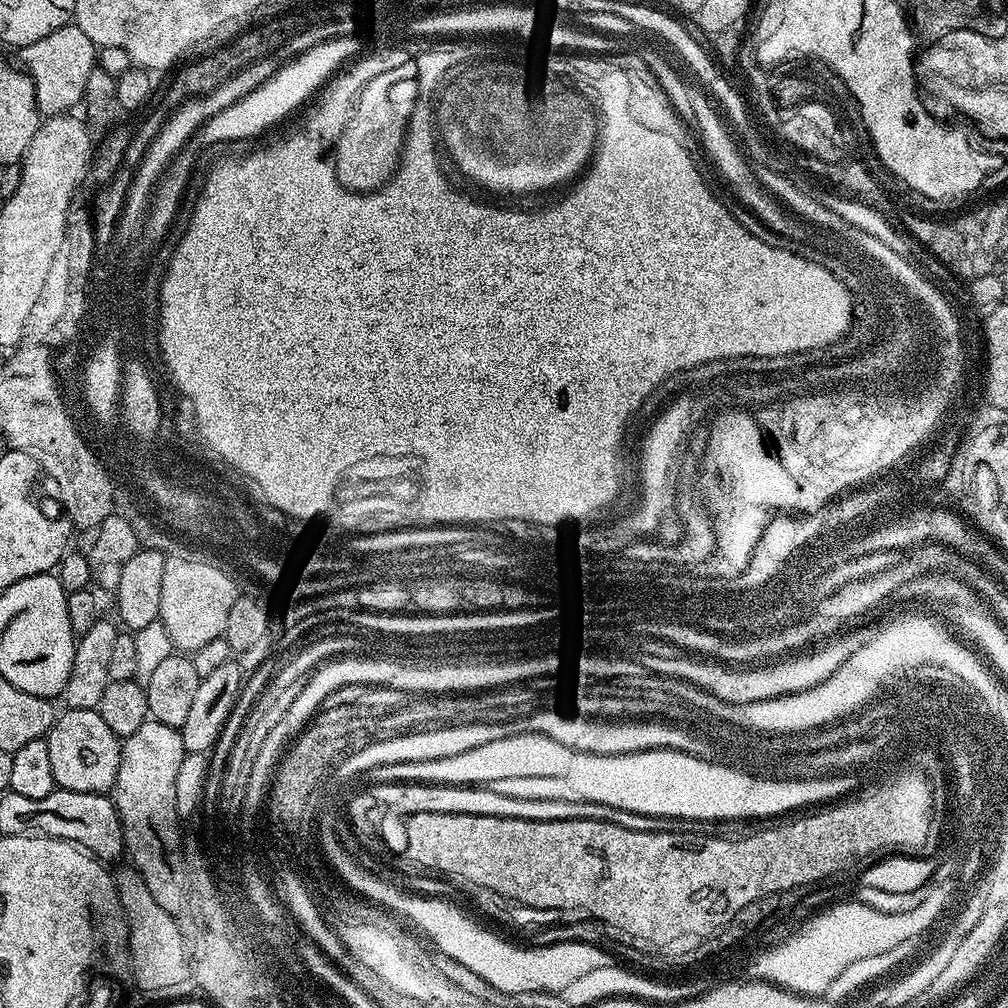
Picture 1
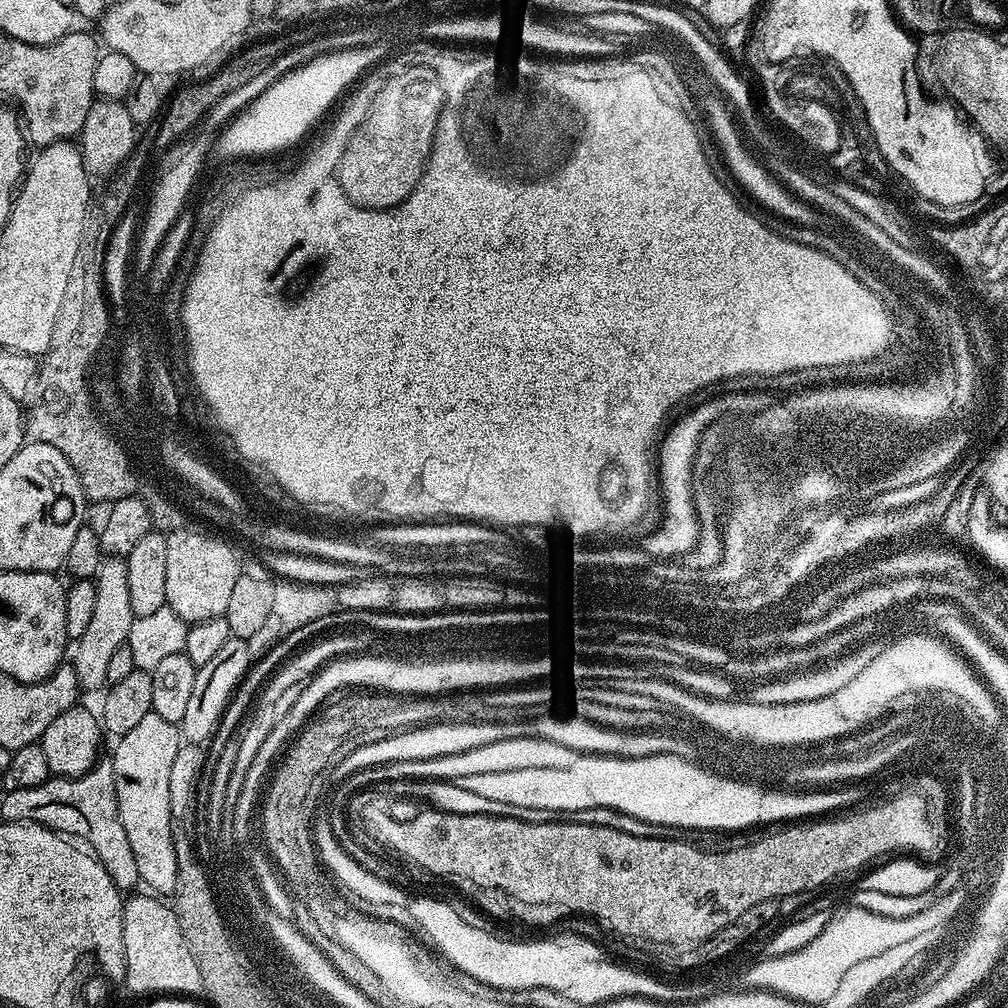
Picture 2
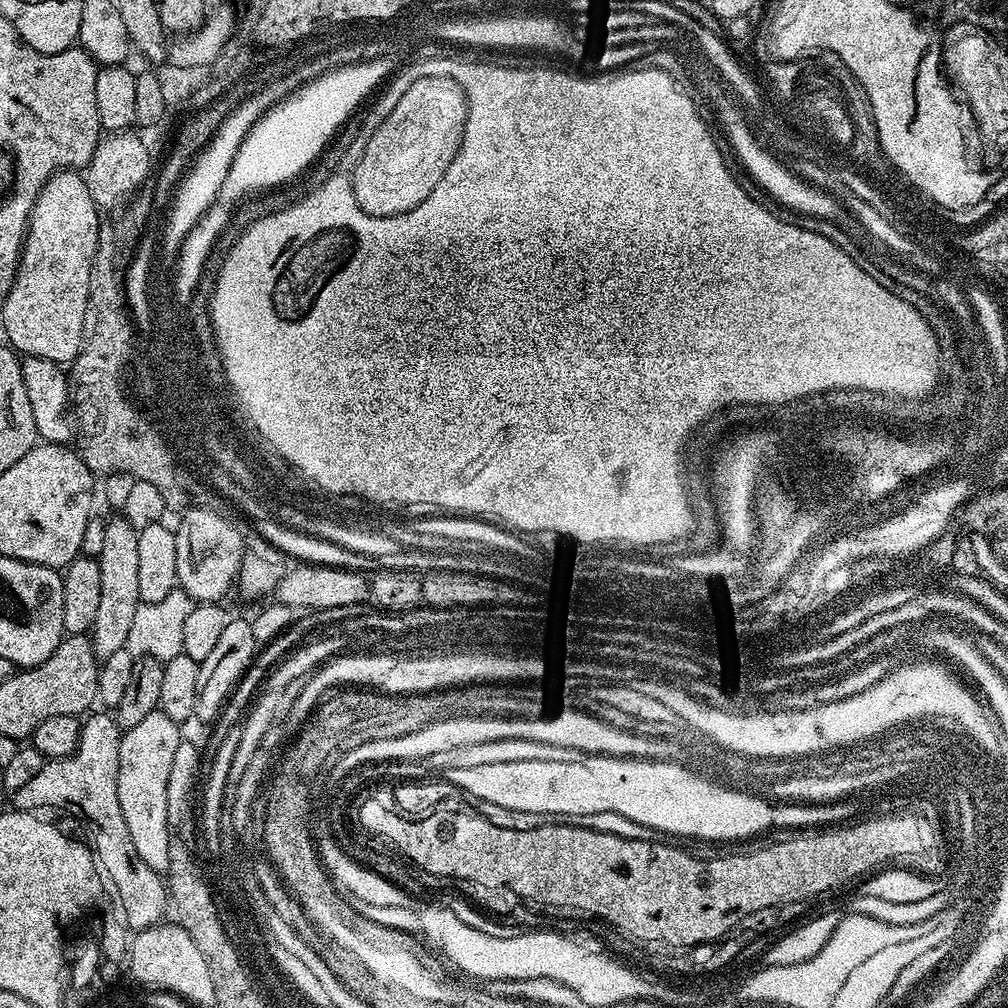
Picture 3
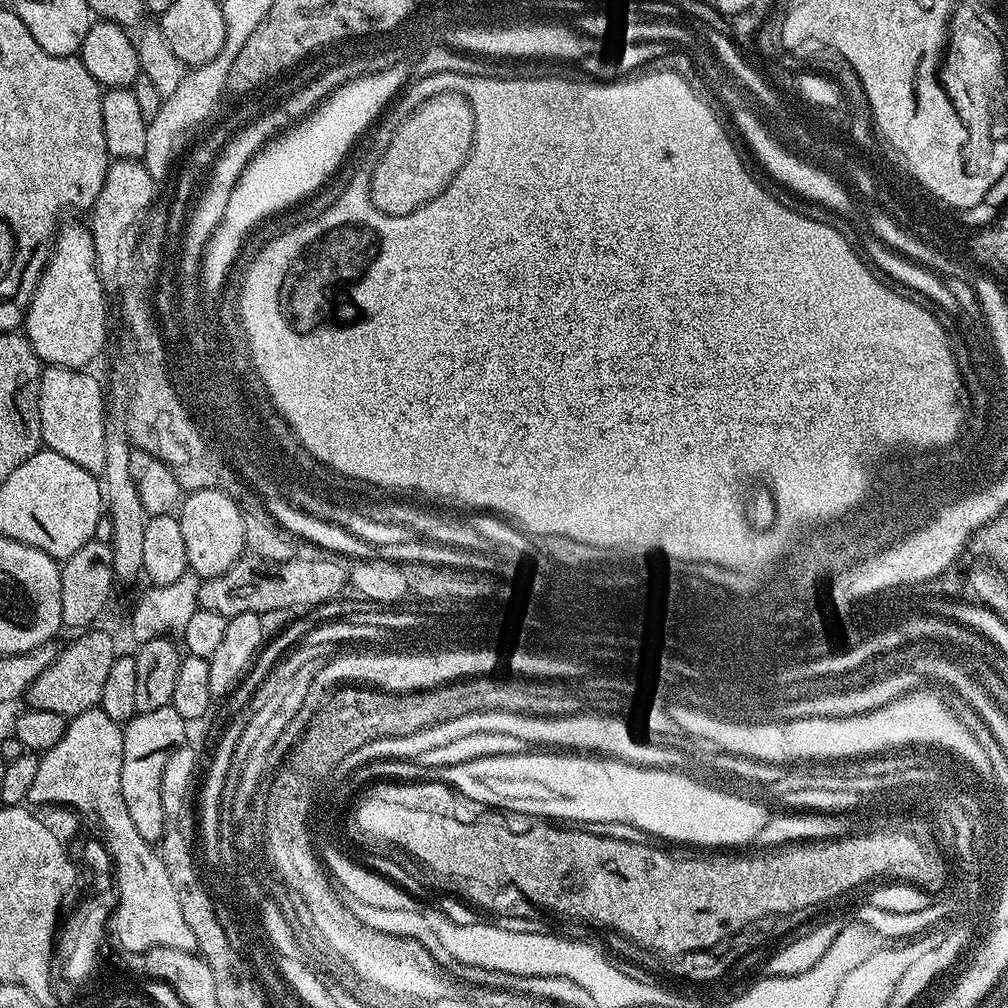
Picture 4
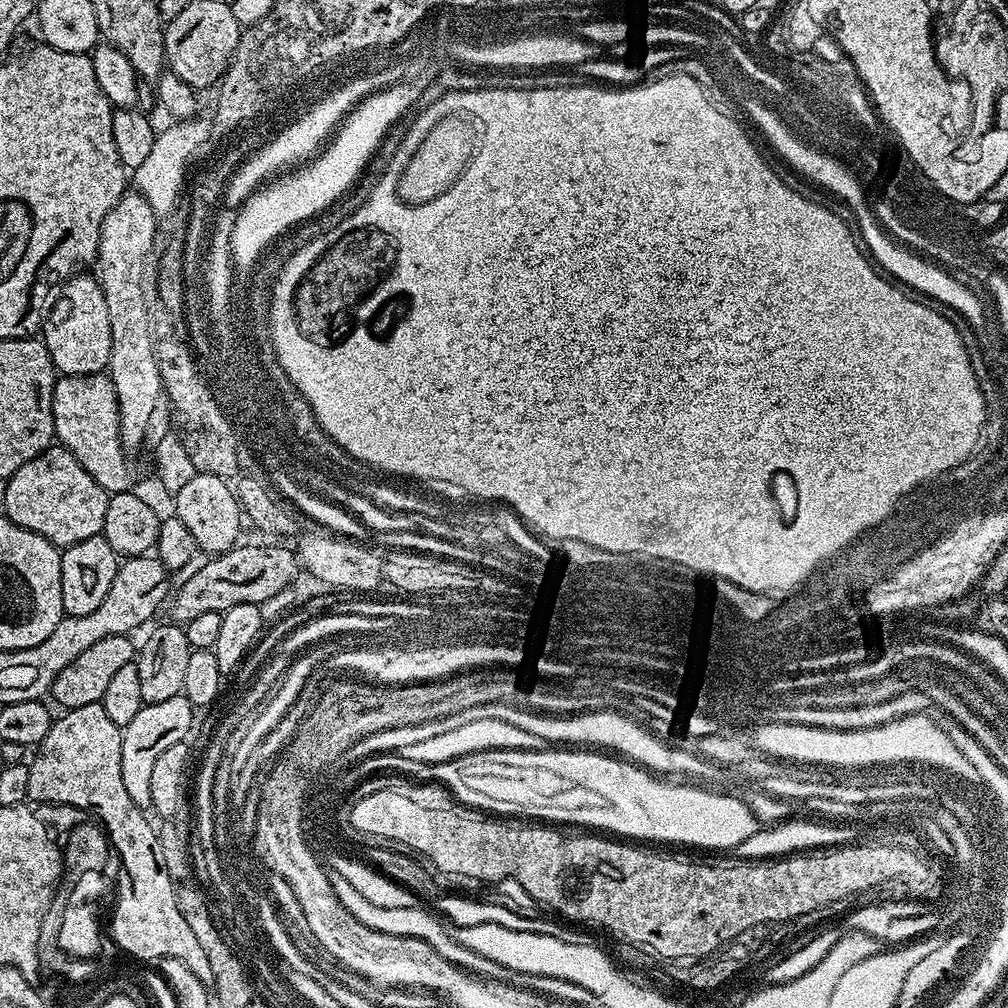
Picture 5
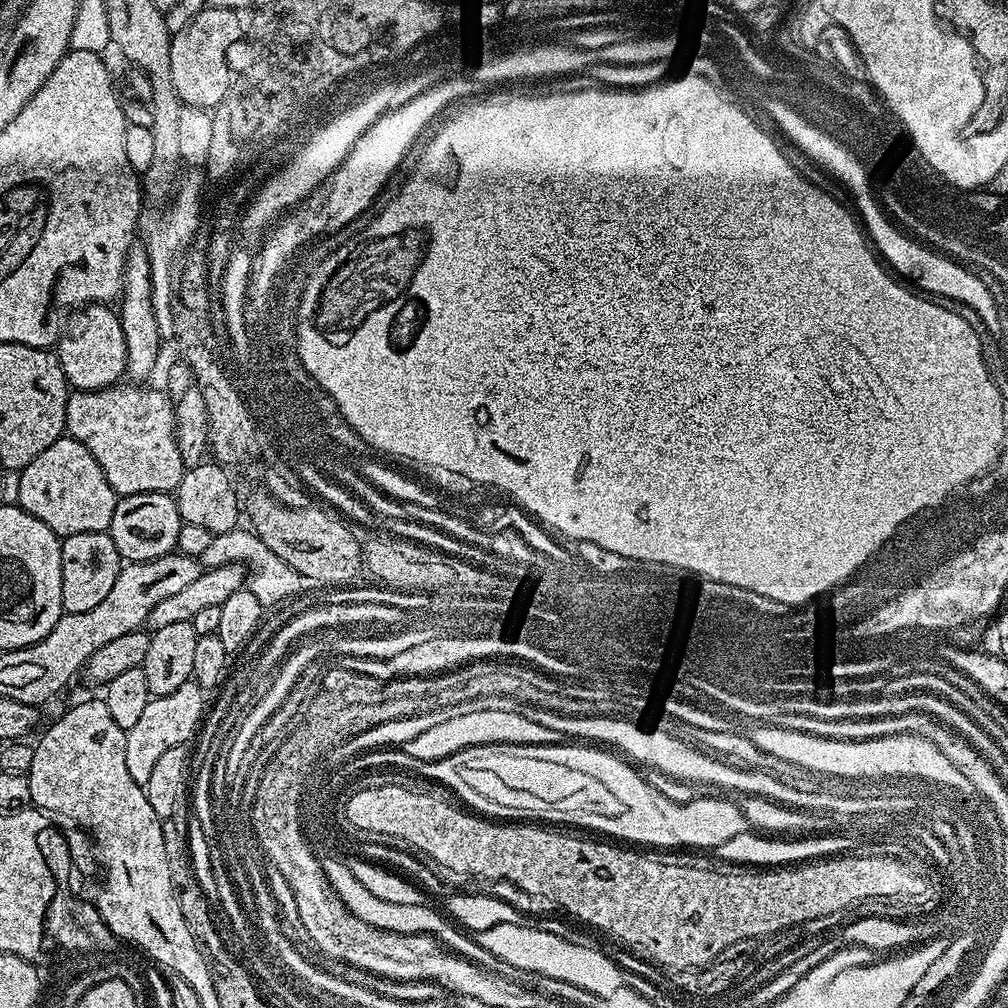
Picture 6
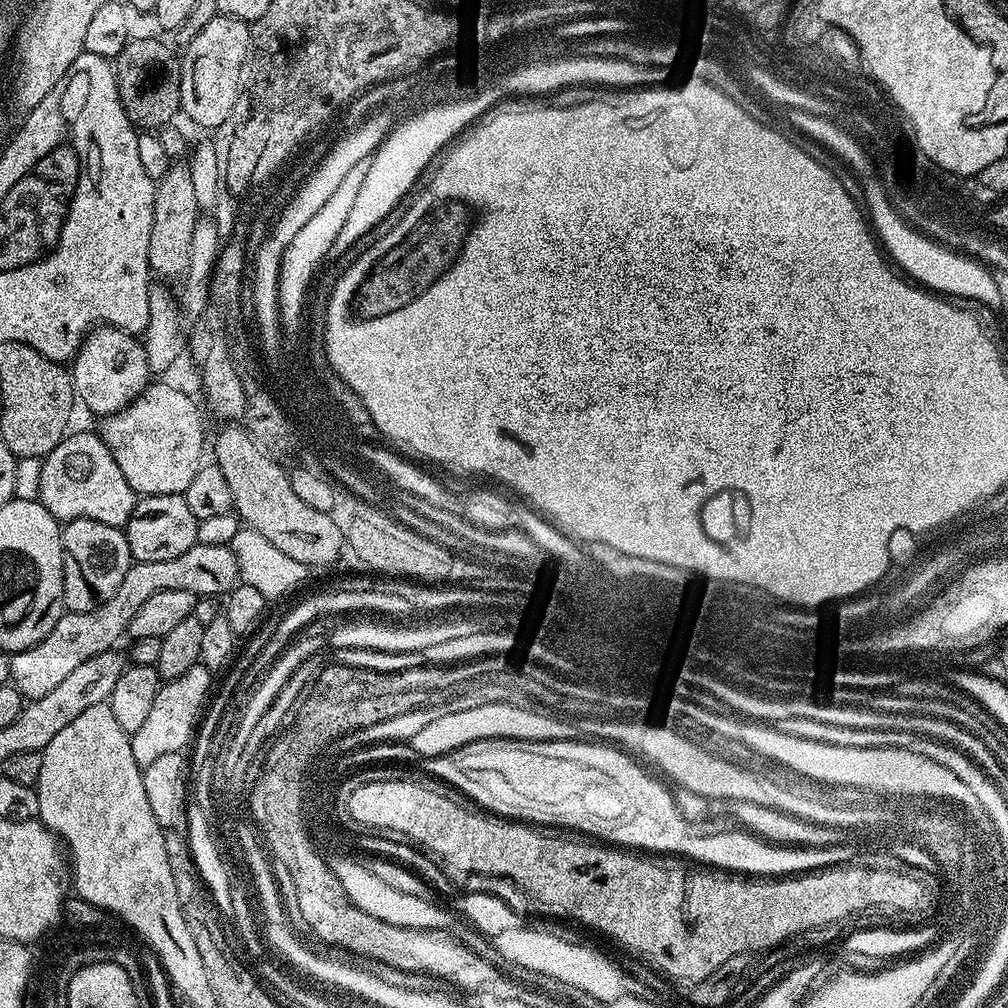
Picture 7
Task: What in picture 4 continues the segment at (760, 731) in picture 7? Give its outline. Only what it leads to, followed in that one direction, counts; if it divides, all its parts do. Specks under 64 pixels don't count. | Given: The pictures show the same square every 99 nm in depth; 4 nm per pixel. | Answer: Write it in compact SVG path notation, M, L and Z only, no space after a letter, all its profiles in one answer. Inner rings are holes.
M926 691L908 692L880 709L857 716L802 717L788 720L788 736L792 736L788 752L792 752L792 756L848 756L874 750L888 752L891 745L905 741L934 742L948 744L948 748L956 748L960 756L968 756L968 760L972 760L972 764L976 764L976 768L984 772L984 776L988 776L990 758L986 758L986 750L982 750L975 731L971 727L967 728L948 709L948 704L939 696L939 691Z

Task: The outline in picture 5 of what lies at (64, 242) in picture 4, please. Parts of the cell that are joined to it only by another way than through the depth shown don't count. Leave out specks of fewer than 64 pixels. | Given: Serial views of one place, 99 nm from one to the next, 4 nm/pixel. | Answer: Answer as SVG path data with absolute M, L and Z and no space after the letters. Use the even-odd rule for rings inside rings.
M77 274L64 281L62 291L64 297L52 308L52 313L47 313L46 323L42 328L42 339L48 348L50 358L54 362L57 373L66 376L94 376L103 373L111 362L111 332L109 311L106 298L100 288L100 281L95 275Z

